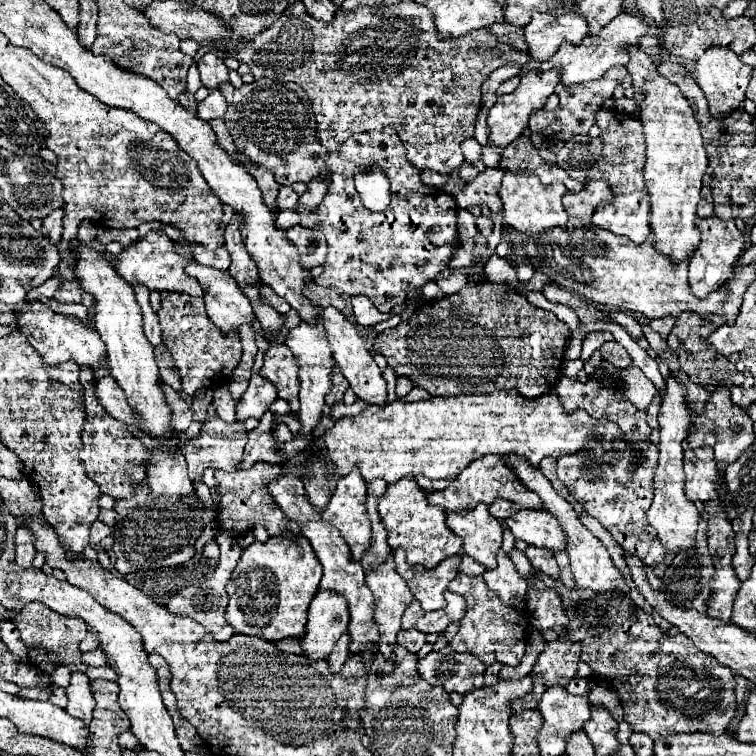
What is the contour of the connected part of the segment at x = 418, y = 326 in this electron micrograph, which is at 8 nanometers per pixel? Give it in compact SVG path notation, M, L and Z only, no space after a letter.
M480 284L478 288L462 288L452 296L424 302L418 312L396 328L384 330L374 338L374 352L388 360L398 376L410 378L414 386L424 388L430 396L458 394L490 394L494 390L516 388L526 398L538 398L552 392L562 372L564 352L570 338L568 324L552 312L532 306L518 290L506 284Z

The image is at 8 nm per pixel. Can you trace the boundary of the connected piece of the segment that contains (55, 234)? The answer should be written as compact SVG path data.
M64 208L54 210L50 216L46 216L42 220L42 234L50 236L50 240L54 240L54 244L60 244L60 236L62 236L62 222L64 222Z

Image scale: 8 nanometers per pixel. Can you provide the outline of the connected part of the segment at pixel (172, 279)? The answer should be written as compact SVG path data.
M150 230L142 240L130 244L124 248L124 252L116 260L116 268L120 270L120 276L130 284L144 284L148 290L170 290L170 292L184 292L190 296L204 296L202 284L186 274L186 264L194 262L188 256L182 256L176 252L174 242L162 232L162 230Z

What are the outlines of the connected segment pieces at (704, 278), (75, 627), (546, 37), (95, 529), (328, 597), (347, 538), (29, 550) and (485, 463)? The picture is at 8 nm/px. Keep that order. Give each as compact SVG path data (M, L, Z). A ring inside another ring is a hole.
M716 216L710 218L698 218L698 228L702 232L702 240L698 244L698 248L694 250L692 258L690 258L690 288L698 298L704 298L706 294L718 290L732 274L732 266L736 262L736 258L742 254L744 250L744 234L736 228L736 222L724 222Z
M30 602L16 614L14 624L20 632L22 642L28 648L42 648L42 650L56 654L60 658L60 664L68 666L70 672L86 672L86 664L82 662L82 652L80 652L78 646L80 646L82 638L86 636L88 626L80 618L56 614L54 610L46 608L42 602Z
M534 12L530 24L524 28L524 36L530 56L542 62L550 60L562 42L580 44L588 36L588 24L586 18L576 12L562 16Z
M96 520L94 524L92 524L92 532L90 532L90 544L96 544L100 538L104 538L104 536L108 536L112 530L104 524L104 522L100 522L100 520Z
M318 588L310 602L306 636L302 638L302 654L310 660L326 658L342 632L348 630L350 610L338 592Z
M352 468L350 474L338 478L332 500L328 508L322 512L322 520L332 524L340 532L340 536L350 548L352 558L360 560L362 552L370 546L370 518L366 514L366 480L362 480L362 474L358 468Z
M20 544L20 546L16 546L16 562L22 568L30 568L32 562L34 562L34 556L36 556L36 548L32 544Z
M482 456L474 462L470 462L456 480L450 482L450 486L446 490L438 490L438 492L426 492L426 498L430 504L436 504L436 506L442 506L446 510L452 510L452 512L464 512L464 506L472 508L474 504L478 502L484 502L484 504L492 504L492 500L496 496L502 496L502 498L508 498L516 504L526 504L528 508L542 508L542 502L540 498L536 496L536 492L528 490L518 478L516 474L504 464L504 460L500 456Z

